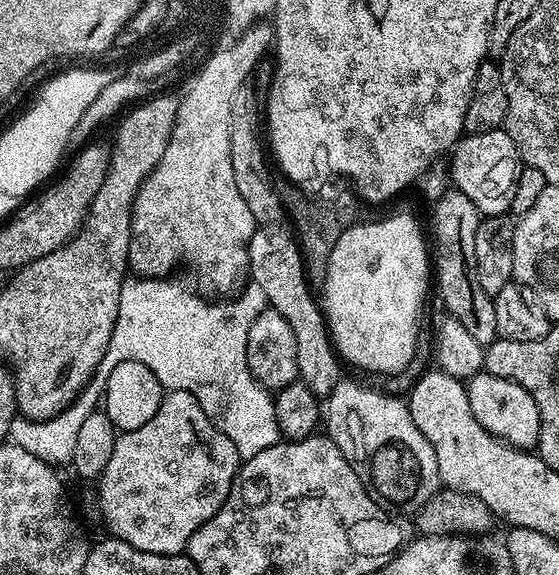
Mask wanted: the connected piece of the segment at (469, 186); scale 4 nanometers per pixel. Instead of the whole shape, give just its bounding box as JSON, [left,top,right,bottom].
[449,129,522,216]

